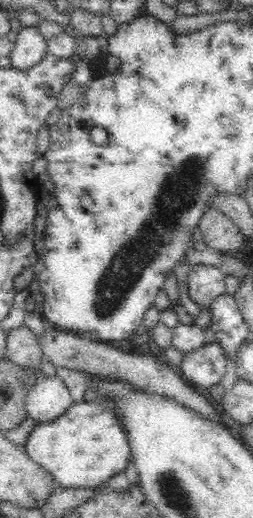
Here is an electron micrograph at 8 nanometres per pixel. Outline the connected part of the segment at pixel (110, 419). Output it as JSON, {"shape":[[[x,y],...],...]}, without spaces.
{"shape":[[[107,393],[73,403],[52,424],[36,425],[26,445],[32,457],[47,466],[66,488],[97,489],[134,462],[124,411],[118,399]]]}

